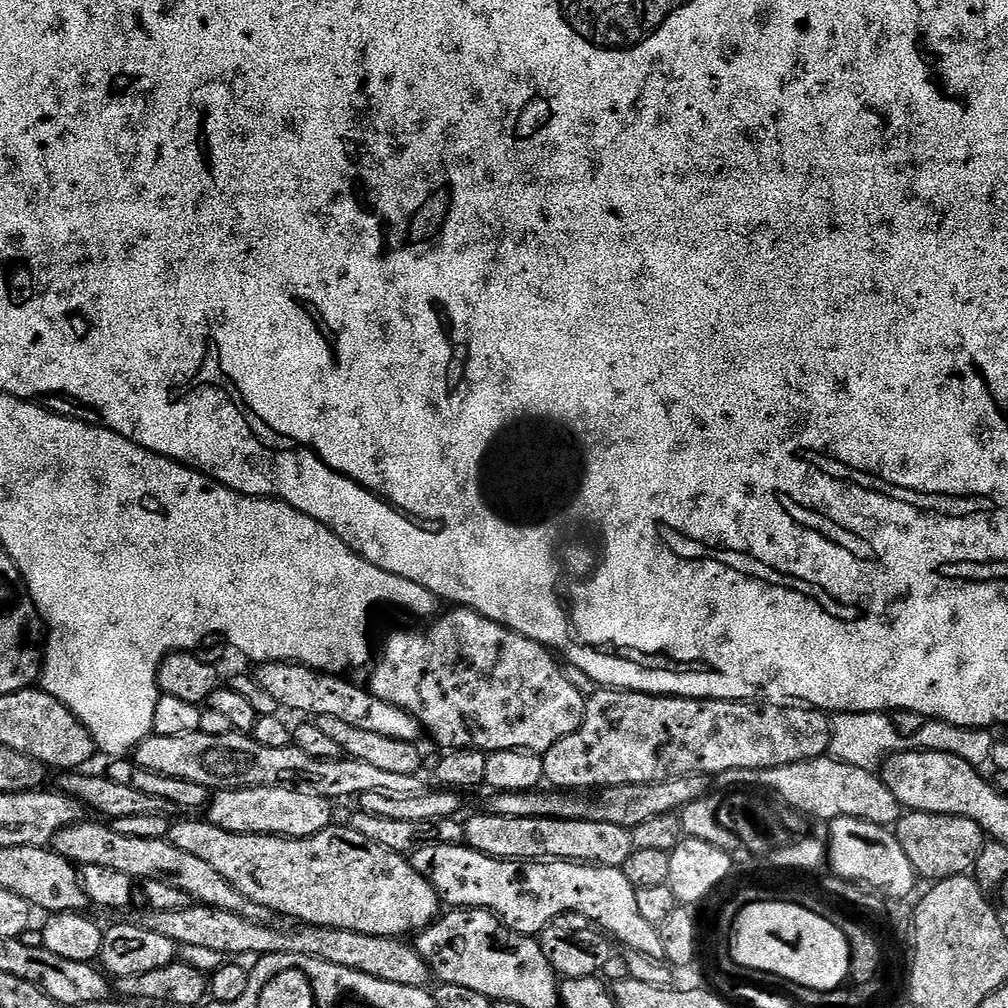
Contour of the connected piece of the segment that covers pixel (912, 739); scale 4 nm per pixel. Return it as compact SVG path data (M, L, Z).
M838 712L831 717L831 721L832 737L828 752L832 759L841 760L850 766L858 766L867 772L883 769L884 761L899 751L949 752L977 766L987 765L992 758L994 736L986 728L963 728L941 720L933 720L927 721L922 730L918 730L918 734L901 736L891 715L883 712Z

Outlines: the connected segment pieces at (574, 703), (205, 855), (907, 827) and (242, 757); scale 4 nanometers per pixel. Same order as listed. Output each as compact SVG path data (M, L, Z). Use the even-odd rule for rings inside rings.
M456 606L448 611L452 612L446 613L445 616L437 615L431 621L433 624L425 632L392 632L389 634L388 641L384 644L384 660L378 661L376 665L374 665L375 663L371 665L371 668L373 667L372 677L366 681L369 692L373 692L378 698L382 698L382 702L391 702L393 706L402 706L402 710L414 714L414 718L418 718L421 729L427 735L429 732L444 750L478 748L482 752L490 753L498 750L526 748L530 752L542 754L546 750L550 750L550 746L554 746L554 742L558 742L564 736L574 734L574 730L578 730L578 726L584 717L586 697L577 690L574 682L570 682L567 671L563 667L560 669L561 661L549 649L545 648L543 644L534 642L530 638L486 618L481 612L475 612L473 608Z
M203 819L200 820L180 820L177 824L176 821L169 823L167 840L174 846L178 846L178 850L182 850L185 854L190 854L194 858L202 858L202 862L209 864L213 870L218 870L218 874L222 874L222 878L226 878L226 882L230 882L246 898L258 902L258 906L266 906L273 914L280 915L281 912L282 915L289 916L292 919L289 921L316 924L319 928L354 930L358 934L370 934L371 936L404 938L407 937L407 932L412 934L419 929L426 928L441 915L442 901L440 896L434 890L432 883L422 874L418 874L418 870L414 870L411 859L407 855L391 852L382 846L378 846L378 842L370 842L370 838L362 838L362 834L358 834L358 830L354 830L351 826L344 826L344 828L333 826L306 838L290 838L289 836L243 836L222 830Z
M905 811L896 821L894 831L902 850L906 850L906 858L910 858L917 877L924 879L925 876L928 882L971 873L976 867L978 854L982 854L986 843L986 834L978 822L933 812Z
M235 730L215 736L198 731L182 734L175 738L150 735L134 749L134 762L140 768L157 772L170 778L182 778L198 782L210 790L222 788L257 788L258 786L307 786L317 796L326 796L339 802L343 796L359 798L371 792L389 792L392 796L409 796L421 791L419 775L389 774L387 770L377 770L367 762L351 758L323 760L310 758L294 746L274 750L262 746L251 735Z

